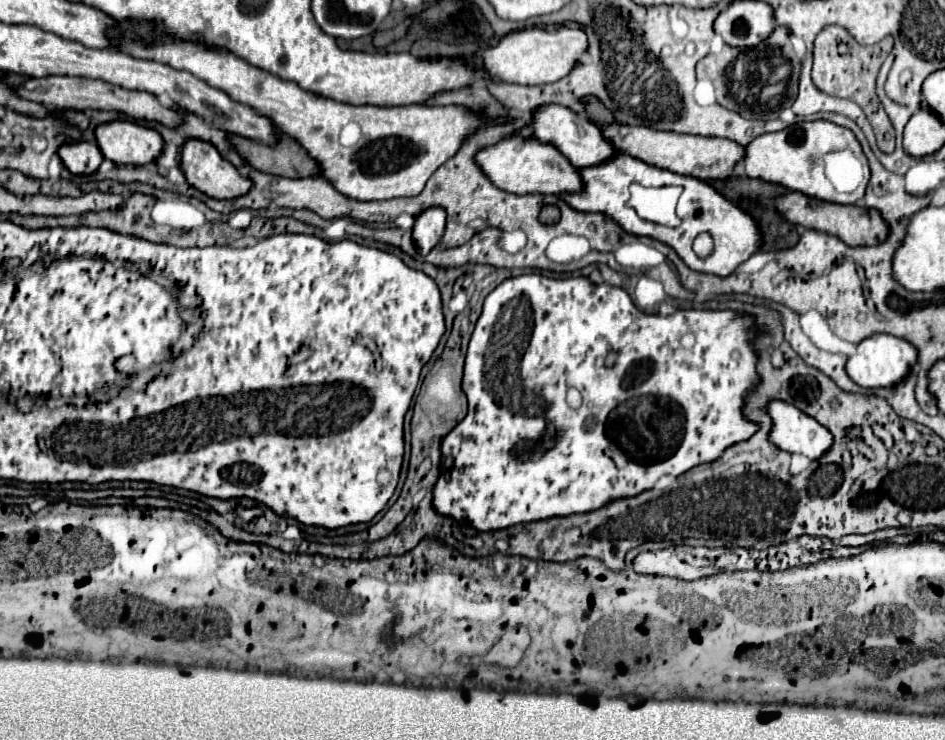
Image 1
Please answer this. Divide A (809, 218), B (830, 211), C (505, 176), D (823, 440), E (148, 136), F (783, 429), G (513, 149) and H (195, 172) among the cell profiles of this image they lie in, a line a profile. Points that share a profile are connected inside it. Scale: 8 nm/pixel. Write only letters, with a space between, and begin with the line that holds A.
A B
C G
D F
E
H

